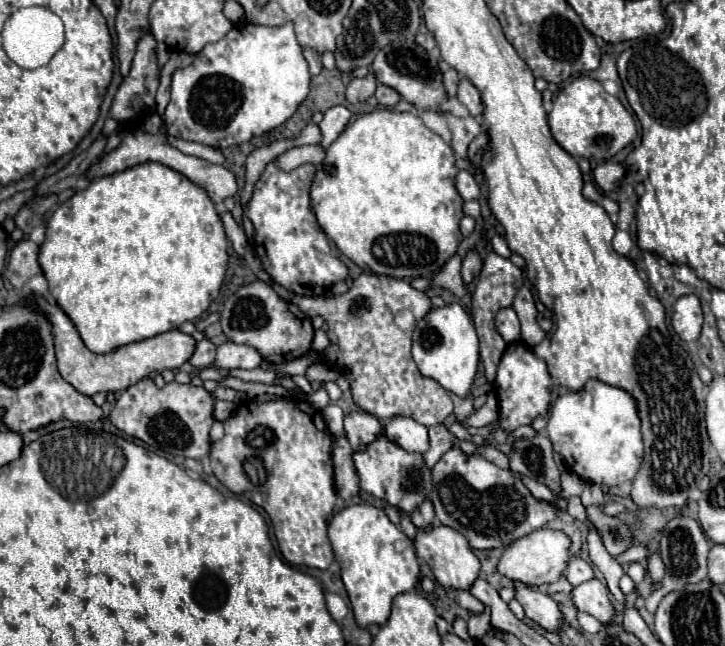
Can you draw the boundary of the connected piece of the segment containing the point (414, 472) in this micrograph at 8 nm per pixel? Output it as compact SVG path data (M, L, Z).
M377 437L365 449L353 453L355 469L359 475L361 489L377 499L385 499L389 505L397 507L403 513L413 513L419 505L429 497L433 475L431 469L425 465L421 453L403 451L399 445L391 443L387 437Z

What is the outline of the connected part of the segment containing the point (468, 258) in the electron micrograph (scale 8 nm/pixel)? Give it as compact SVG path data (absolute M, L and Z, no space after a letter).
M475 249L467 251L467 255L462 260L461 275L465 283L471 283L479 273L481 273L483 261Z

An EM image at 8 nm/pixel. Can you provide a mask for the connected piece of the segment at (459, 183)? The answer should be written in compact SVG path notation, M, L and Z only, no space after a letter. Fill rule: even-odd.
M459 171L455 177L455 187L459 191L459 195L469 201L469 199L477 199L479 197L479 185L475 183L473 175L469 171Z

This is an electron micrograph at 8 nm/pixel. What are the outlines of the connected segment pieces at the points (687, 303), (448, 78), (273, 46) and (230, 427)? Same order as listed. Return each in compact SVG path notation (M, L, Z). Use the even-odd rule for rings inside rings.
M683 295L673 305L671 325L683 341L697 341L703 325L703 313L695 295Z
M447 69L443 73L443 87L447 91L447 97L455 97L455 91L457 91L457 81L459 81L459 75L455 69Z
M241 23L235 25L221 41L203 47L191 65L173 71L171 99L163 113L163 123L169 135L185 141L197 141L217 149L239 145L283 125L309 95L309 81L311 73L291 23L279 27Z
M279 399L267 403L243 401L235 415L227 419L225 437L213 443L211 449L211 469L215 477L235 495L243 495L255 505L263 507L273 523L277 545L281 555L293 565L327 569L333 563L333 549L327 537L327 523L333 515L337 493L333 483L333 463L331 463L331 443L333 435L321 411L307 409L311 405L305 399Z

